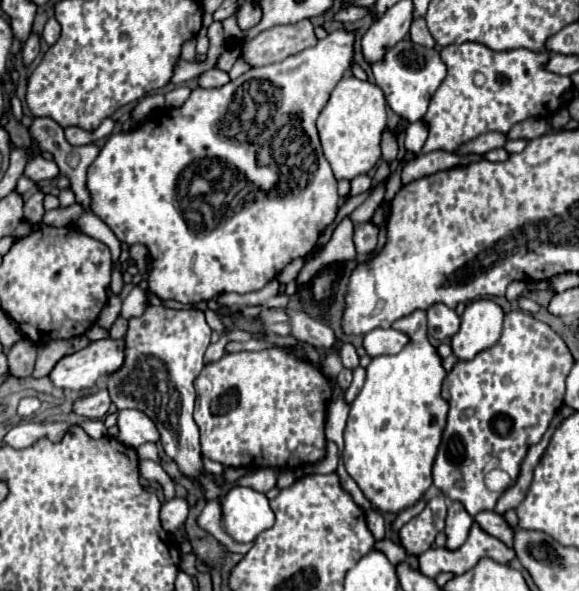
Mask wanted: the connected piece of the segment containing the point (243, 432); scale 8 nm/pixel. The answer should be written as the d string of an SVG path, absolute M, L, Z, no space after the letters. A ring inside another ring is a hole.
M273 346L267 350L259 350L259 352L229 352L225 354L221 360L207 364L201 374L195 380L195 388L197 388L197 404L195 404L195 414L193 418L197 420L197 426L201 430L201 450L203 456L209 460L215 460L223 466L235 466L235 468L273 468L273 470L297 470L297 468L305 468L305 466L313 466L317 462L321 462L327 454L327 438L325 438L325 414L327 414L327 404L333 396L333 384L331 378L313 362L299 358L291 348L287 346Z

